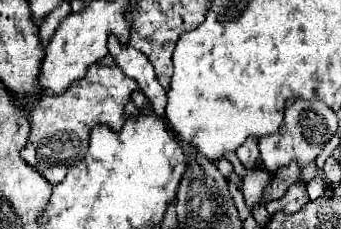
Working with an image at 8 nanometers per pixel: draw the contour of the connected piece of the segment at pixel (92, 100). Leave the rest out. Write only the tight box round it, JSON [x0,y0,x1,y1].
[22,64,138,186]

